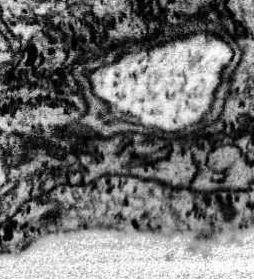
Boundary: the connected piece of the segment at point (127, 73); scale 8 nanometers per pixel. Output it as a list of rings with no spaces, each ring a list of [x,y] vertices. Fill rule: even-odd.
[[[198,31],[152,49],[124,53],[116,63],[100,67],[88,77],[94,91],[110,103],[112,111],[104,117],[106,121],[128,115],[130,123],[174,133],[198,123],[208,113],[214,91],[220,85],[220,73],[230,59],[232,49],[228,43],[212,33]]]

